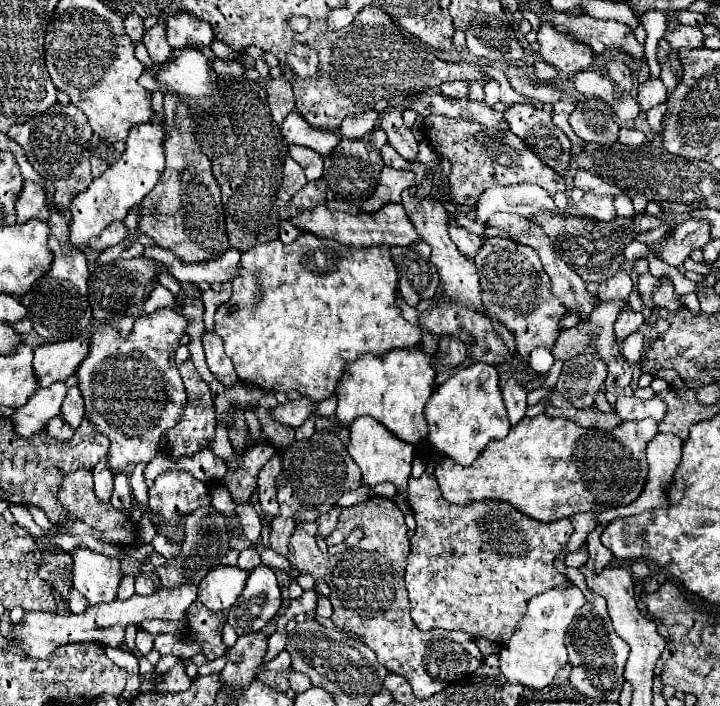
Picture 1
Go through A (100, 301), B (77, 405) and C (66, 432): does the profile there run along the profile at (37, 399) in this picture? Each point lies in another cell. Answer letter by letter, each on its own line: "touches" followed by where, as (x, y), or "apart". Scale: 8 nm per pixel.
A: apart
B: touches (62, 401)
C: touches (51, 419)

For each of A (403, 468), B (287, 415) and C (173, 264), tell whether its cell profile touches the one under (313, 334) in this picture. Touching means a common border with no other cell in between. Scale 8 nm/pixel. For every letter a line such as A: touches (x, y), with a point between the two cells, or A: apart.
A: apart
B: touches (309, 399)
C: touches (239, 268)

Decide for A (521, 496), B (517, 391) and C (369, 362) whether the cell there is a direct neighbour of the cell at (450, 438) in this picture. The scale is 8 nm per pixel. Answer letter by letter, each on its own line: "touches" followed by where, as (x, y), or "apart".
A: touches (479, 455)
B: touches (503, 400)
C: touches (424, 414)

